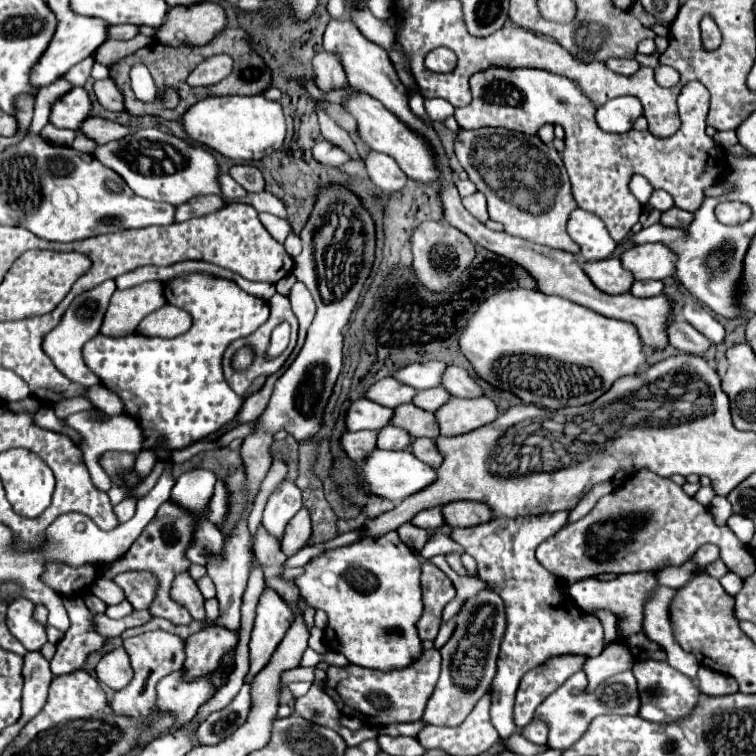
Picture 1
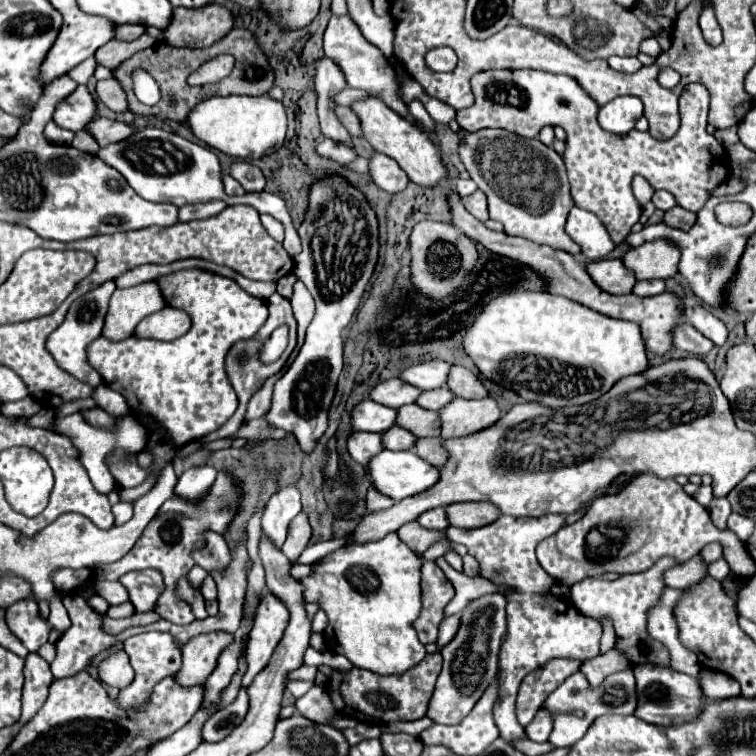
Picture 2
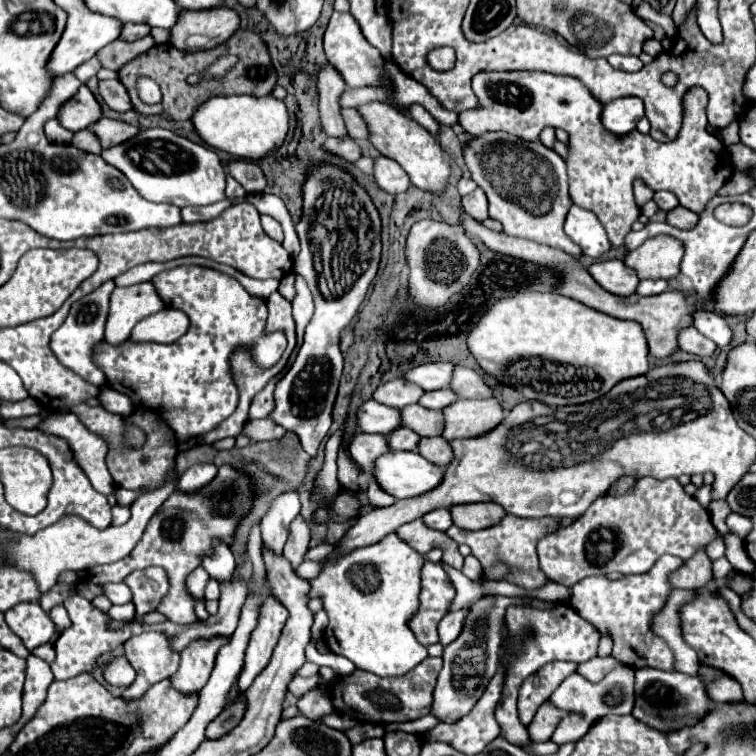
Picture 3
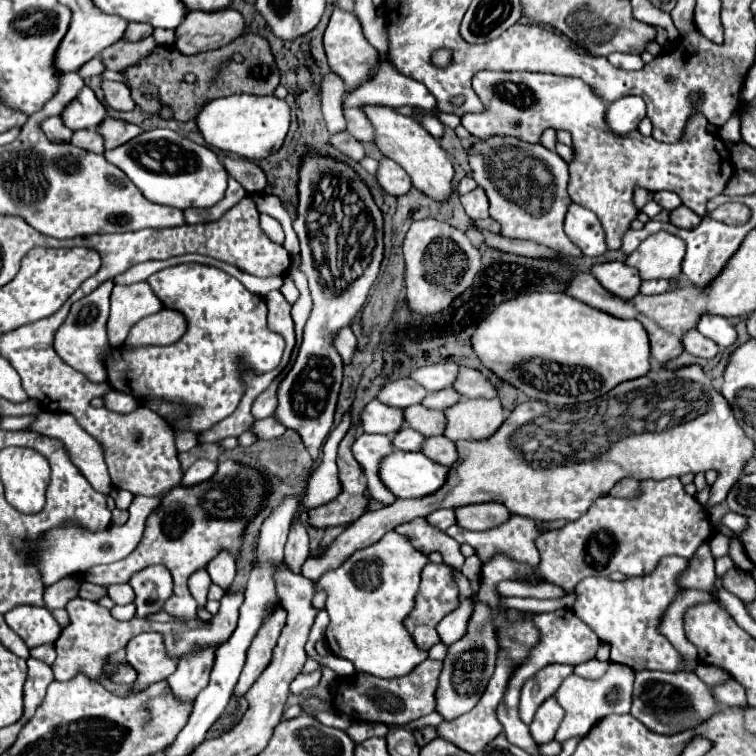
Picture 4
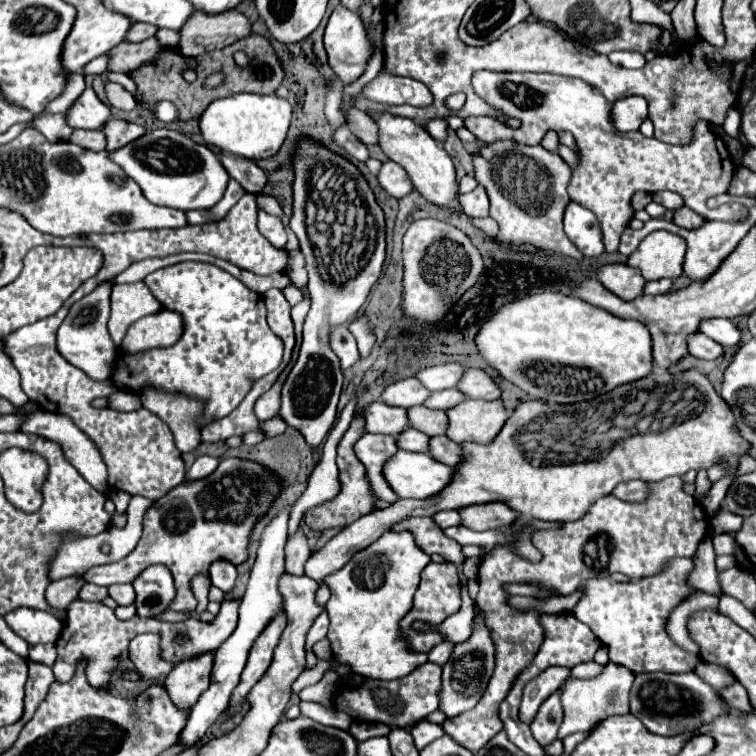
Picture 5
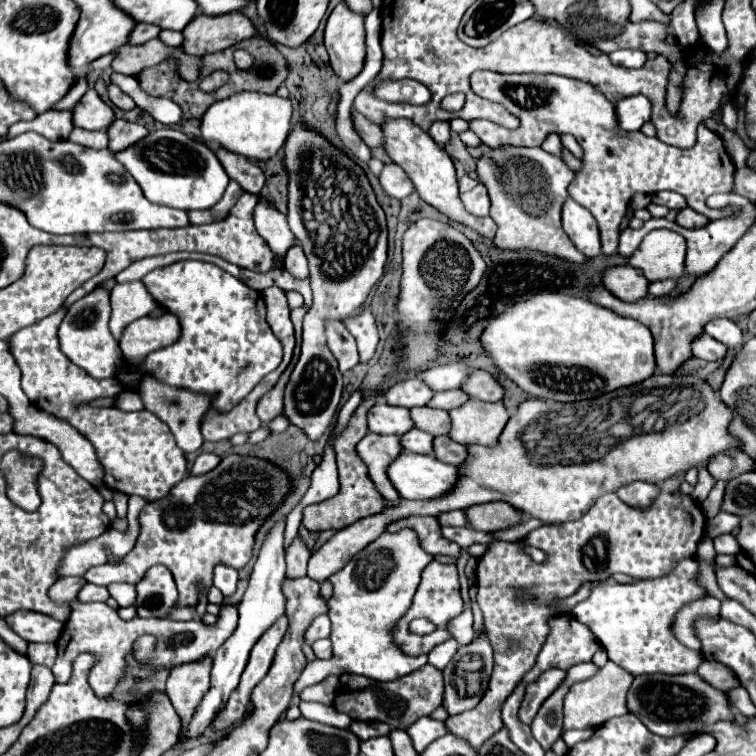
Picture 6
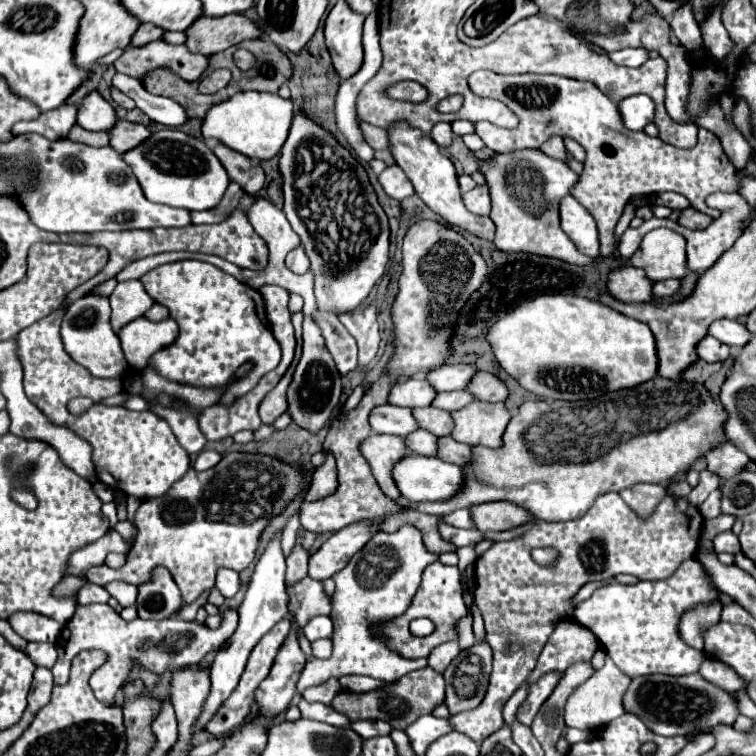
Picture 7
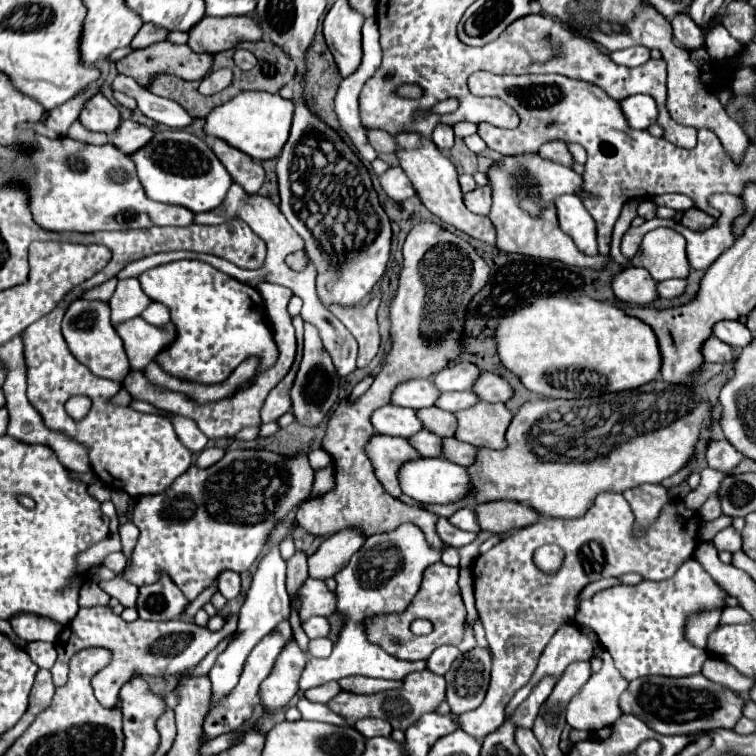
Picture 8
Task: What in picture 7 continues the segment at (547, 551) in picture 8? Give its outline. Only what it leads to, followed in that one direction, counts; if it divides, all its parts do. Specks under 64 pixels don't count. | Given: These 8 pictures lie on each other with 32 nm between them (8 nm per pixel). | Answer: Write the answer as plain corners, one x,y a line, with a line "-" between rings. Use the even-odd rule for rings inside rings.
537,548
532,550
532,558
534,562
538,562
538,564
544,564
544,566
551,566
554,564
557,556
557,550
555,550
555,555
549,554
548,550
545,548

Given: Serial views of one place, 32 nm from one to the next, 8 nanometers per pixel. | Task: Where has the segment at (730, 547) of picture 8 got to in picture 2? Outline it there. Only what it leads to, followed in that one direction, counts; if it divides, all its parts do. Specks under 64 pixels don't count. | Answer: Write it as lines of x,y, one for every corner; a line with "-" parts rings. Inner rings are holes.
708,544
708,546
704,546
704,548
700,550
700,558
702,558
706,564
716,562
720,556
722,556
720,544

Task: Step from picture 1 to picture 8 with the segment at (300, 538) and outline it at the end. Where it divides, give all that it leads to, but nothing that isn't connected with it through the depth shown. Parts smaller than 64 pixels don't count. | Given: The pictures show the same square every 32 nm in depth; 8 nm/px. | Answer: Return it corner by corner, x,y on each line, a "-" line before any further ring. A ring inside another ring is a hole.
296,550
294,556
286,562
288,564
288,574
286,574
286,586
288,586
288,594
294,598
296,596
296,588
308,578
308,566
306,566
308,556
302,550

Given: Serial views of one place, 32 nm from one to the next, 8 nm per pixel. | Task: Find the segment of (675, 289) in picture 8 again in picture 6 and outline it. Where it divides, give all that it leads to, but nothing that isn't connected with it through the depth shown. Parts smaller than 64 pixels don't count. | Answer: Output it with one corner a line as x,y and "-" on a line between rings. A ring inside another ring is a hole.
658,280
658,282
650,282
648,286
648,294
650,296
666,296
670,294
670,290
676,286
674,280

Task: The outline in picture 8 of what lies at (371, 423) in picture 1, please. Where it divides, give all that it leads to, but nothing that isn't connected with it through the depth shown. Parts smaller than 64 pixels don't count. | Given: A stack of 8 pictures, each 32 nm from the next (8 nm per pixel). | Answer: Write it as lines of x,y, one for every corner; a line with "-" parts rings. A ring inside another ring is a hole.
386,404
378,408
372,414
372,426
380,434
400,436
400,438
408,438
418,430
422,430
422,424
412,408
400,408
394,404

